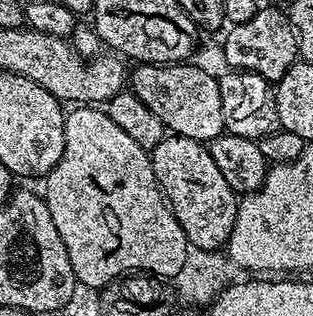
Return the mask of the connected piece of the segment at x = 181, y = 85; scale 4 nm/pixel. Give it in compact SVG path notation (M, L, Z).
M183 62L180 64L144 64L139 63L138 68L129 73L128 76L128 88L129 91L136 94L136 98L140 98L140 102L144 102L144 106L148 106L148 110L152 110L152 114L156 114L156 118L160 118L160 122L166 128L167 133L183 136L184 138L192 138L193 140L201 140L203 142L209 142L216 139L218 136L226 132L224 126L224 109L220 102L220 86L218 85L218 76L215 73L205 72L202 68L197 68L194 62Z

